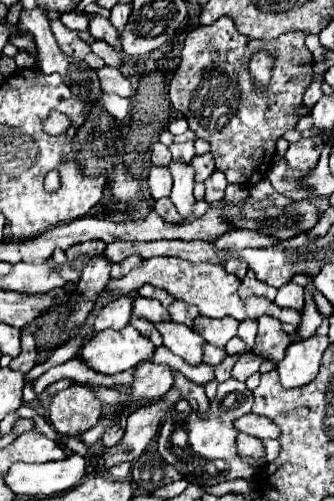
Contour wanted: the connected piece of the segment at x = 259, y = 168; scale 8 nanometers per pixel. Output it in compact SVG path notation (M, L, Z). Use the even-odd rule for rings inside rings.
M221 16L213 24L197 26L187 33L181 64L169 84L169 96L173 108L187 118L197 138L211 144L211 154L217 168L225 172L227 182L255 186L265 178L277 154L277 140L297 126L297 106L303 104L311 74L313 56L305 46L305 34L283 34L273 40L273 46L271 42L249 42L243 34L237 34L233 20ZM255 50L271 52L275 58L273 78L261 90L257 90L247 68L247 60L251 60Z

